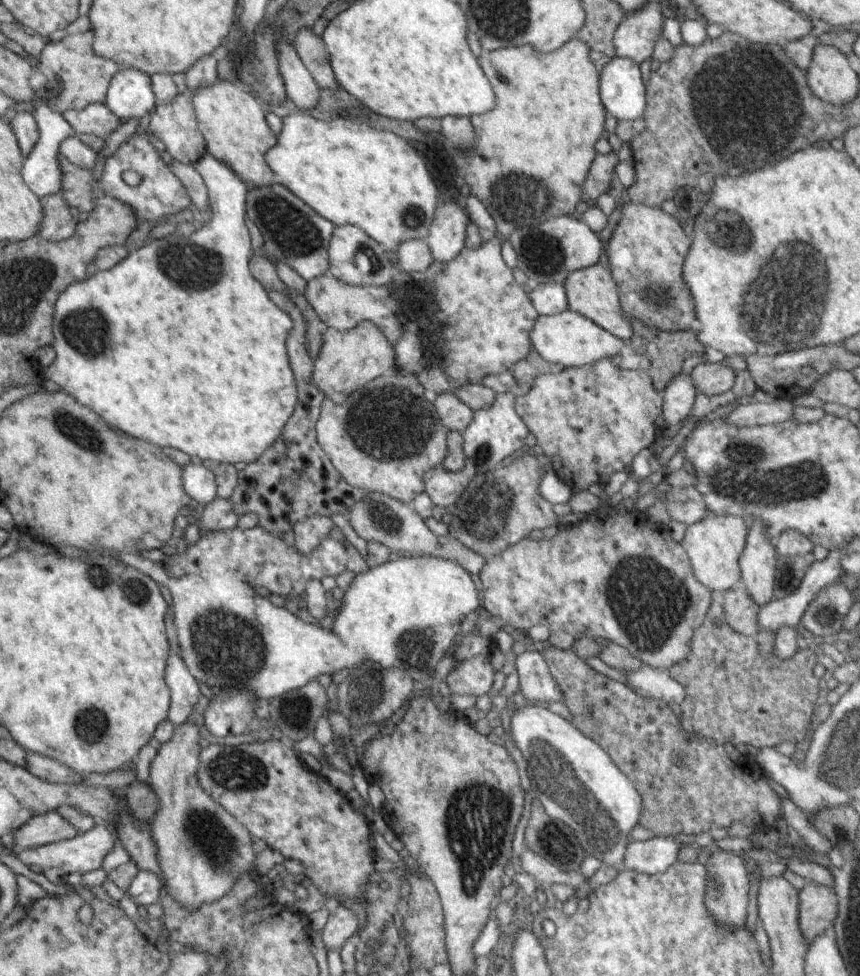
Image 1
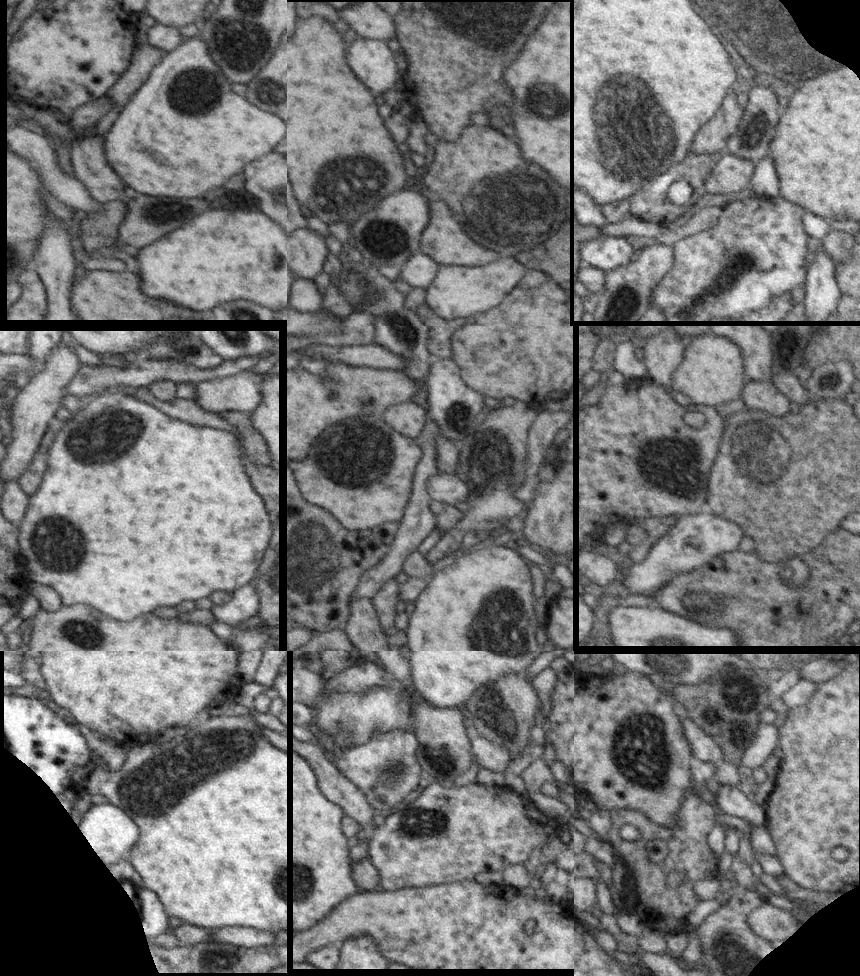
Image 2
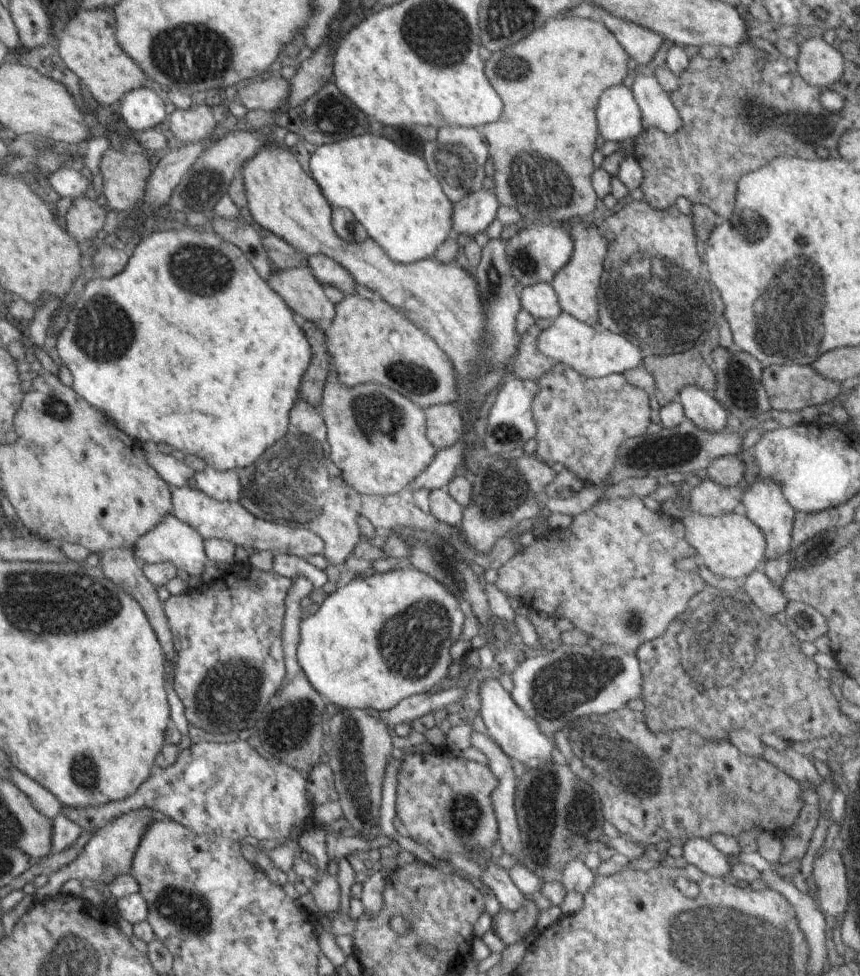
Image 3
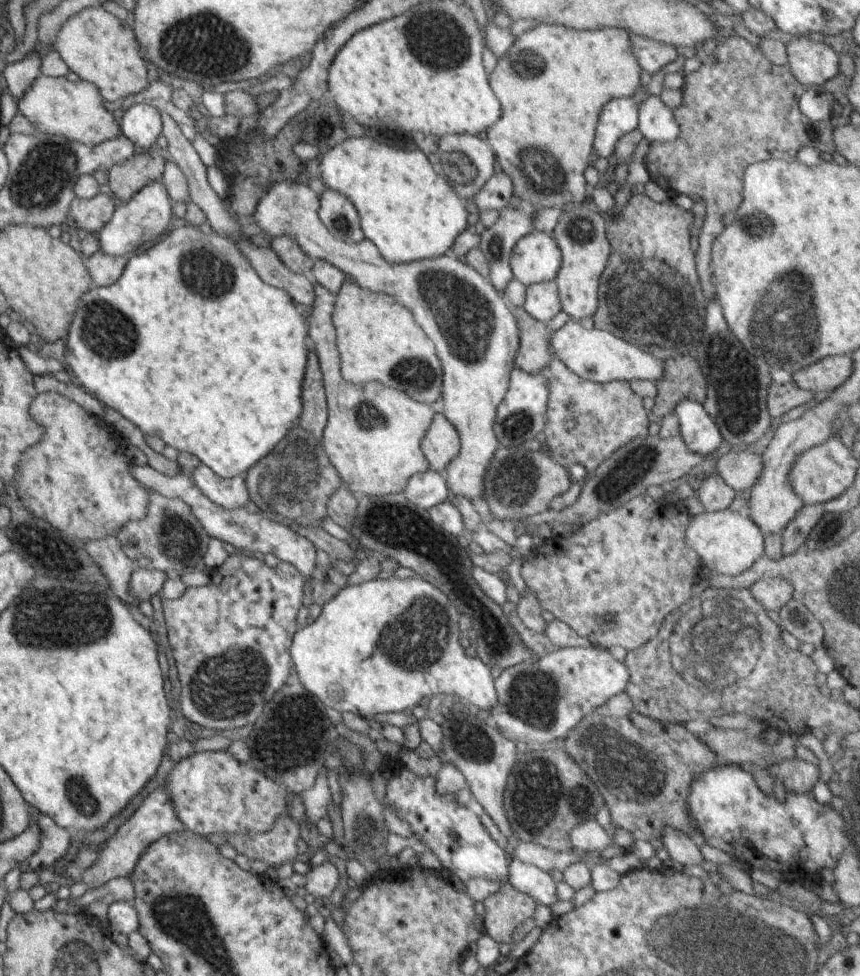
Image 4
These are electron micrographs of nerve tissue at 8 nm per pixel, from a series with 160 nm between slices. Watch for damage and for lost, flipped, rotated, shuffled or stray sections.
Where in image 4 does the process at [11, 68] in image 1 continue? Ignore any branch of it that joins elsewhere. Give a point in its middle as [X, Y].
[75, 109]

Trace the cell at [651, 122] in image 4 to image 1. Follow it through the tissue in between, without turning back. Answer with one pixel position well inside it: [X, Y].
[634, 40]

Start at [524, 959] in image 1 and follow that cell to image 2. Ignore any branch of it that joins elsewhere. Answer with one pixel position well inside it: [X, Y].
[731, 800]

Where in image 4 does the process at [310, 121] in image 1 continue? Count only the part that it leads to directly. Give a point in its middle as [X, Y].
[405, 208]

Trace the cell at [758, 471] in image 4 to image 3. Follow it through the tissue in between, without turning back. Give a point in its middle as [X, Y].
[729, 471]

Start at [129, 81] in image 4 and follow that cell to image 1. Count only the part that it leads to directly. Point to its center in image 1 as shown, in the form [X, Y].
[85, 77]

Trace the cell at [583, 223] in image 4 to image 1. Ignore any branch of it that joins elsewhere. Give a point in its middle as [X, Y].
[592, 292]

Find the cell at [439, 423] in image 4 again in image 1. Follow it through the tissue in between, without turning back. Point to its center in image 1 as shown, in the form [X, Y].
[455, 415]

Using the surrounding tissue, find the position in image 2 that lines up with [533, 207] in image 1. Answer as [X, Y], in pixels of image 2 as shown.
[358, 198]

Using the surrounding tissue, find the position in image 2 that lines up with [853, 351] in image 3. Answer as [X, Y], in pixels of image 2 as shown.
[708, 136]

